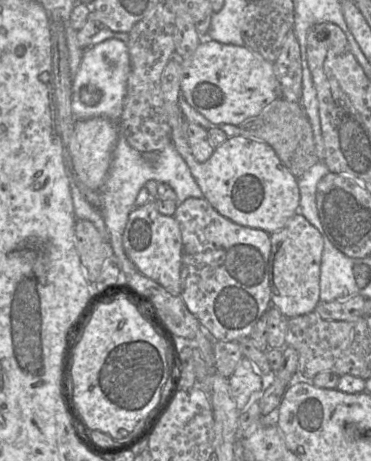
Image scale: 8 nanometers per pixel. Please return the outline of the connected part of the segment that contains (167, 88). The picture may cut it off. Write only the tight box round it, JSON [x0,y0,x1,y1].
[161,54,299,234]

